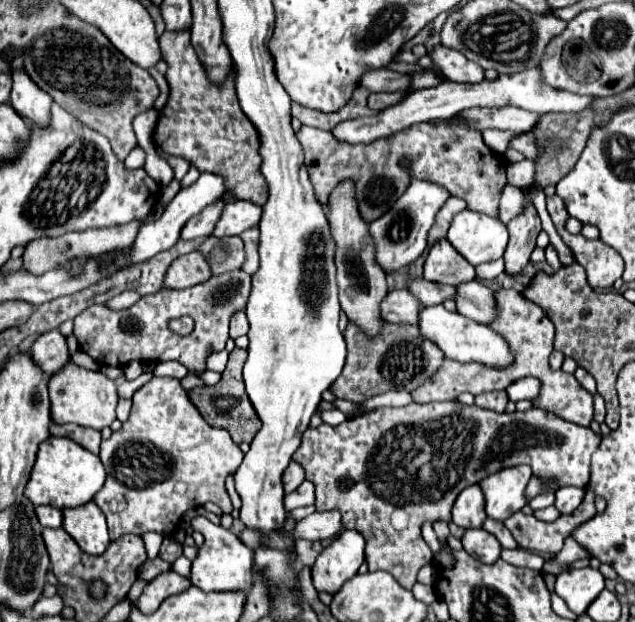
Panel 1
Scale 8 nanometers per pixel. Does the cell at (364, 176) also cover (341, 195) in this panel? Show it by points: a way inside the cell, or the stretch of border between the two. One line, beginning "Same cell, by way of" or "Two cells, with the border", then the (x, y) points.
Two cells, with the border (323, 206), (327, 204), (328, 196), (337, 183), (345, 179), (354, 179), (359, 209), (362, 211), (363, 217), (369, 222)

